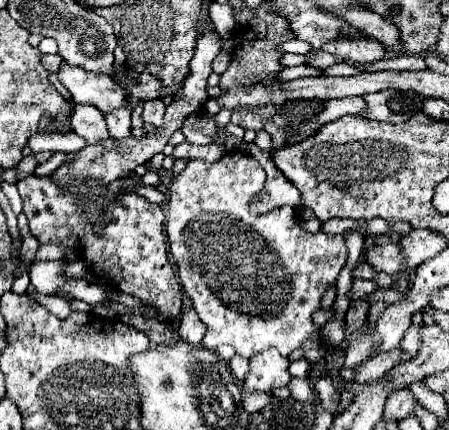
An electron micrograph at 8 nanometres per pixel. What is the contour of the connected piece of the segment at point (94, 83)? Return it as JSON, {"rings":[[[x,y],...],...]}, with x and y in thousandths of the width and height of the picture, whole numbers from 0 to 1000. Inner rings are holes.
{"rings":[[[149,144],[131,153],[127,177],[136,195],[158,214],[167,242],[216,247],[229,265],[283,242],[269,200],[261,200],[247,177],[220,177]]]}

